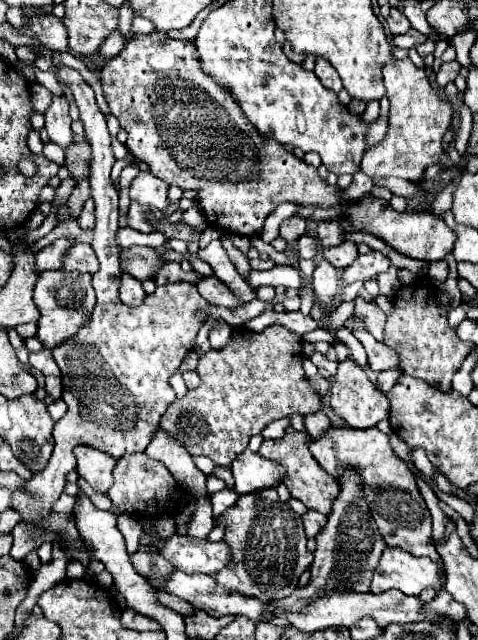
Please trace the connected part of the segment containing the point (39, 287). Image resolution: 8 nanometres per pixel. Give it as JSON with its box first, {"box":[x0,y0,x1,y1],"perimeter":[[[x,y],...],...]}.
{"box":[33,271,95,349],"perimeter":[[[43,271],[35,283],[33,301],[41,313],[37,337],[47,349],[53,349],[67,337],[75,335],[79,327],[89,319],[91,309],[95,307],[95,291],[91,287],[91,275],[79,271]]]}

